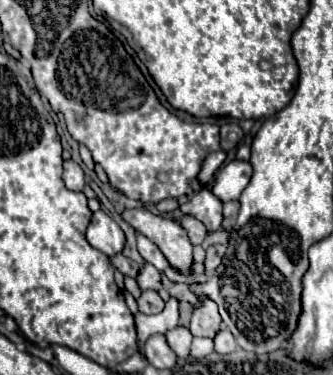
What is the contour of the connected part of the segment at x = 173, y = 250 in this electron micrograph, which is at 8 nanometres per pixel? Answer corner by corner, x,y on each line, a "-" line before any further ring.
125,209
123,219
139,233
155,241
173,269
183,275
191,275
193,245
187,237
187,231
177,221
153,215
145,209

